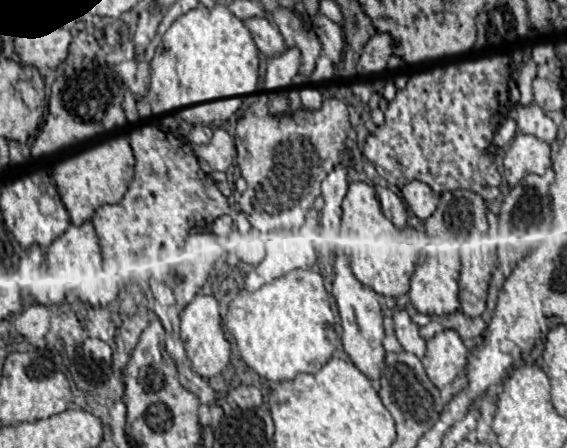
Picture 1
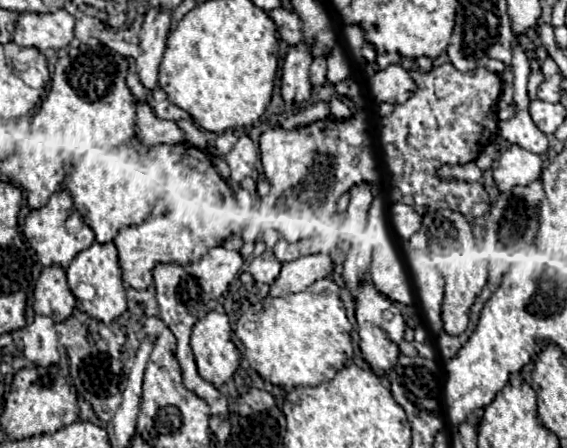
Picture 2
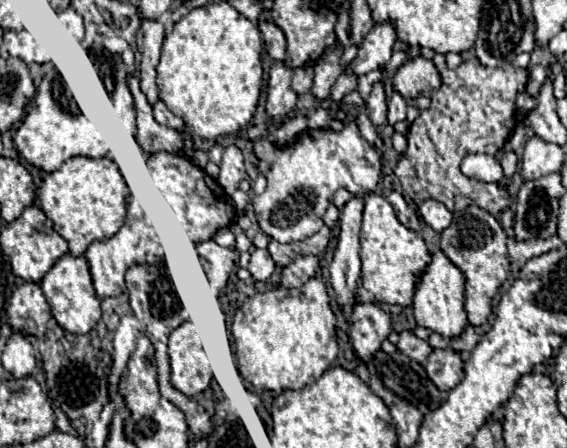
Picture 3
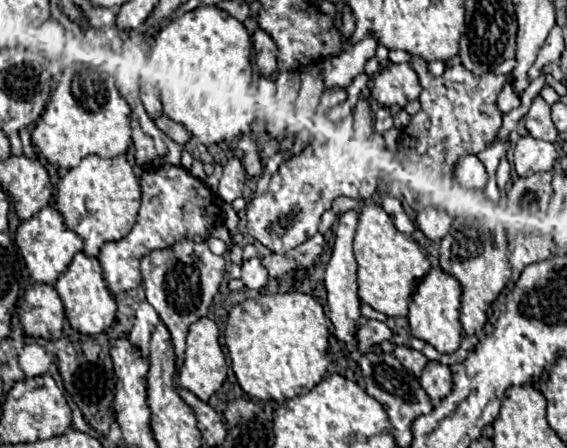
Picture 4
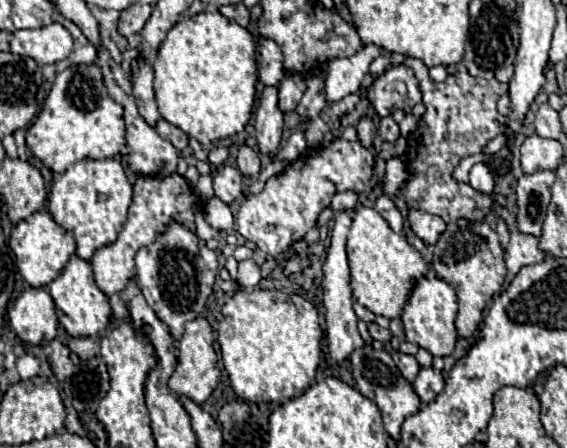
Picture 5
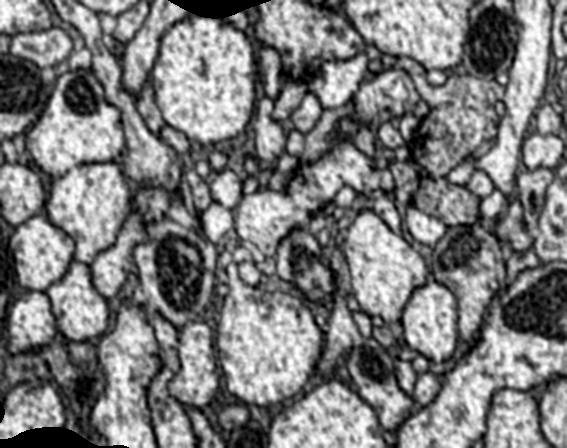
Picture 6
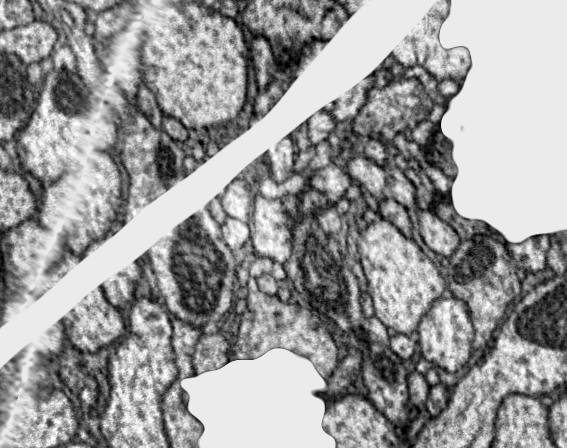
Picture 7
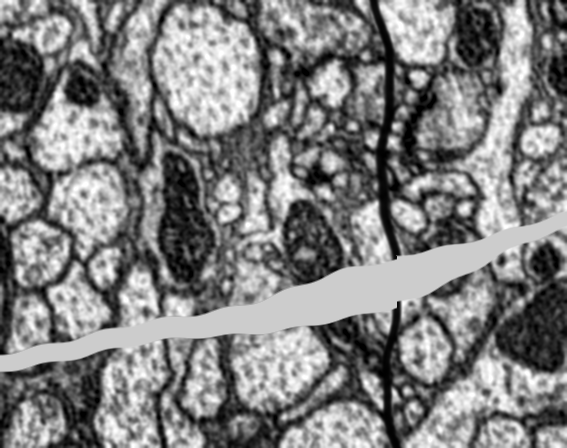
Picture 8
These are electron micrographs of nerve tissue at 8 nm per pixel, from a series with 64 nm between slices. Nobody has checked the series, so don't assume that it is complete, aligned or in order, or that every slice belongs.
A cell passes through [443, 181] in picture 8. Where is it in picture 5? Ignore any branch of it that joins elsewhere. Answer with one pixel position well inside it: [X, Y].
[483, 181]

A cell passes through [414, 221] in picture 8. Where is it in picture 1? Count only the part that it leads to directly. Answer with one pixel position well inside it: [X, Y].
[424, 202]

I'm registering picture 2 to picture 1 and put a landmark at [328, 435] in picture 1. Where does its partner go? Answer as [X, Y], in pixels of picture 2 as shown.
[343, 437]

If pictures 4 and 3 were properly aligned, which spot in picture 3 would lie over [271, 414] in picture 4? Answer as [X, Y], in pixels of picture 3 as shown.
[271, 410]

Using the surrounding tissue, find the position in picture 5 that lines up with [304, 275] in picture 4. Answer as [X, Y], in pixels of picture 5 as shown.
[299, 274]

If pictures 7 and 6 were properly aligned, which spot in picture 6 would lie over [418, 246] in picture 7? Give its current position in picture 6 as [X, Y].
[403, 239]

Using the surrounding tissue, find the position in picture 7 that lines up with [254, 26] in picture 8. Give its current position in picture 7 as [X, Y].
[240, 26]

